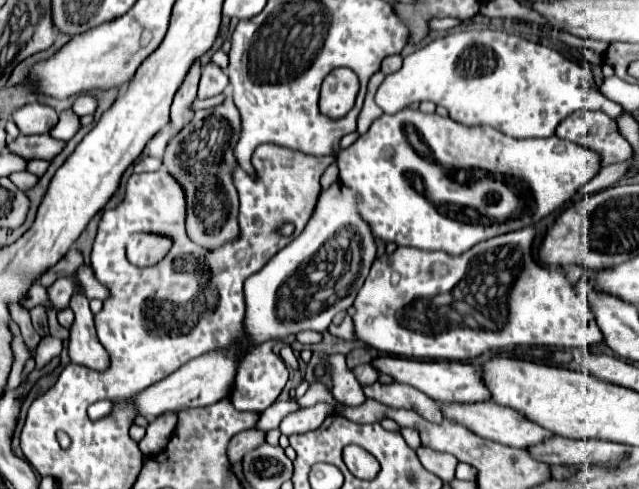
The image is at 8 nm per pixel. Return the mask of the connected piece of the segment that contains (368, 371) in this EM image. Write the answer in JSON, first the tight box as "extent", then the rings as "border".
{"extent":[354,364,380,384],"border":[[[364,364],[364,366],[354,368],[354,374],[356,374],[356,380],[358,380],[360,384],[372,384],[372,382],[376,382],[378,376],[380,376],[380,372],[378,372],[372,364]]]}

